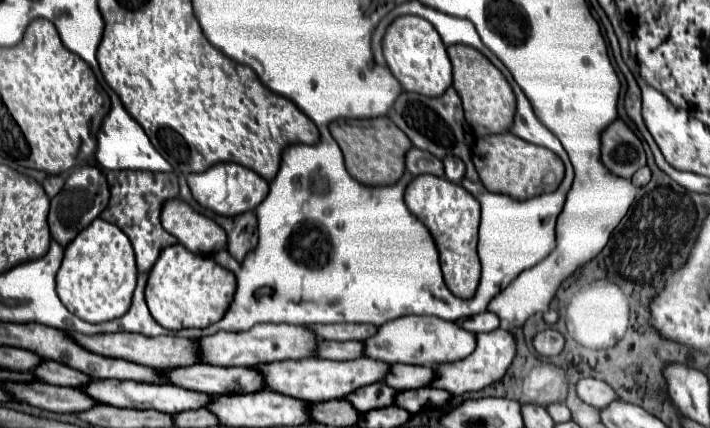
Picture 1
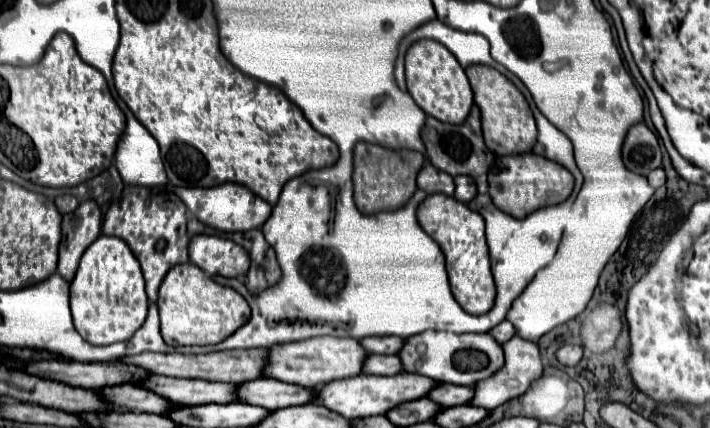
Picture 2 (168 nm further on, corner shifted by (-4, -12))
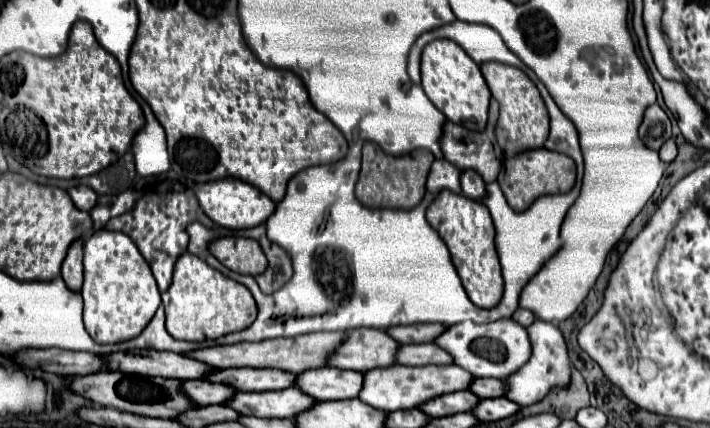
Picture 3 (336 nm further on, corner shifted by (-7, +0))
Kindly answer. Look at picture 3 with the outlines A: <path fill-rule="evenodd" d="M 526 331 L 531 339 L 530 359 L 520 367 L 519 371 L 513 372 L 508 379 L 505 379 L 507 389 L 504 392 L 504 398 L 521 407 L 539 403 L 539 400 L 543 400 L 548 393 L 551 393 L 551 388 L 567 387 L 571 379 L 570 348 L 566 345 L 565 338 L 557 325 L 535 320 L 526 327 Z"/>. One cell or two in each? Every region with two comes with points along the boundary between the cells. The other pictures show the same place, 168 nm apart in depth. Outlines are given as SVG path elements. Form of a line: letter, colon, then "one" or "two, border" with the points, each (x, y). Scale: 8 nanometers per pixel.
A: one

